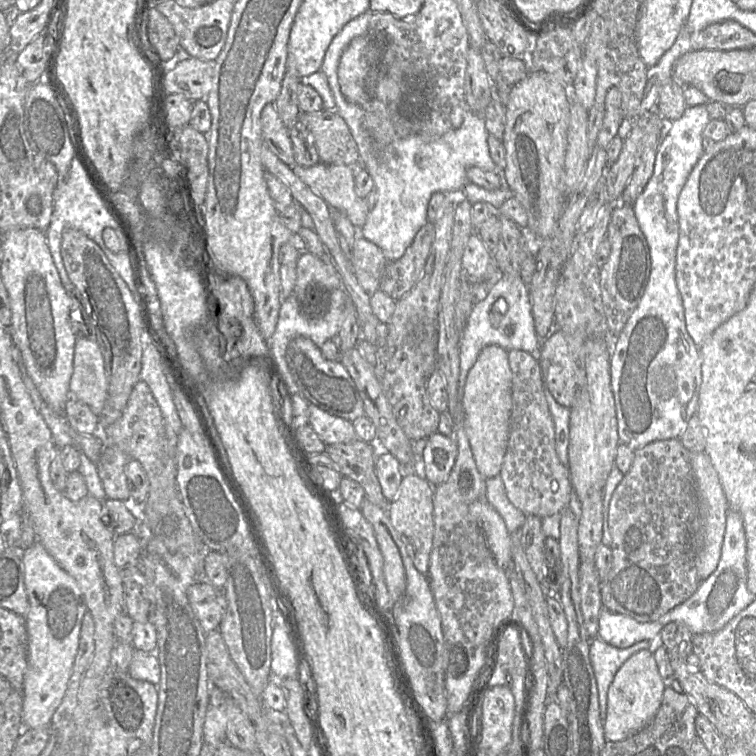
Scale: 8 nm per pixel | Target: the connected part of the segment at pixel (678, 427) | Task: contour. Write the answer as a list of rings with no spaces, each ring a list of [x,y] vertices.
[[[705,104],[688,106],[679,119],[668,122],[658,146],[653,174],[633,205],[650,249],[651,272],[643,296],[615,339],[610,358],[610,383],[615,400],[619,443],[627,445],[634,452],[653,441],[679,439],[698,406],[702,383],[701,347],[694,343],[686,329],[683,304],[675,277],[679,241],[677,201],[689,174],[704,152],[702,133],[710,120]]]

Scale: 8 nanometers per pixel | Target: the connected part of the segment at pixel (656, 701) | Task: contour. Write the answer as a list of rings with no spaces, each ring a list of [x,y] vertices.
[[[642,649],[630,656],[618,670],[608,689],[604,723],[606,741],[622,741],[645,728],[660,708],[664,689],[654,654],[649,649]]]

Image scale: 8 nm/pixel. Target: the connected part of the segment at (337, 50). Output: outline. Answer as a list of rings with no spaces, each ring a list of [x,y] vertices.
[[[368,10],[342,27],[326,50],[320,71],[325,74],[334,97],[335,112],[344,119],[358,146],[360,164],[367,169],[374,181],[377,200],[369,211],[365,224],[359,229],[359,236],[375,244],[386,260],[392,262],[403,256],[416,233],[426,224],[427,206],[434,192],[460,196],[461,189],[468,182],[467,168],[479,167],[487,171],[500,169],[489,153],[489,134],[483,115],[476,114],[468,108],[464,112],[461,125],[438,138],[401,138],[387,146],[380,146],[374,142],[363,126],[365,111],[344,97],[337,73],[341,55],[349,43],[356,37],[368,33],[371,13]]]

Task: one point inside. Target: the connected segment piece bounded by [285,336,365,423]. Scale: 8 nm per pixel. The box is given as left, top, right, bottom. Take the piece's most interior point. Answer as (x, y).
(326, 384)

